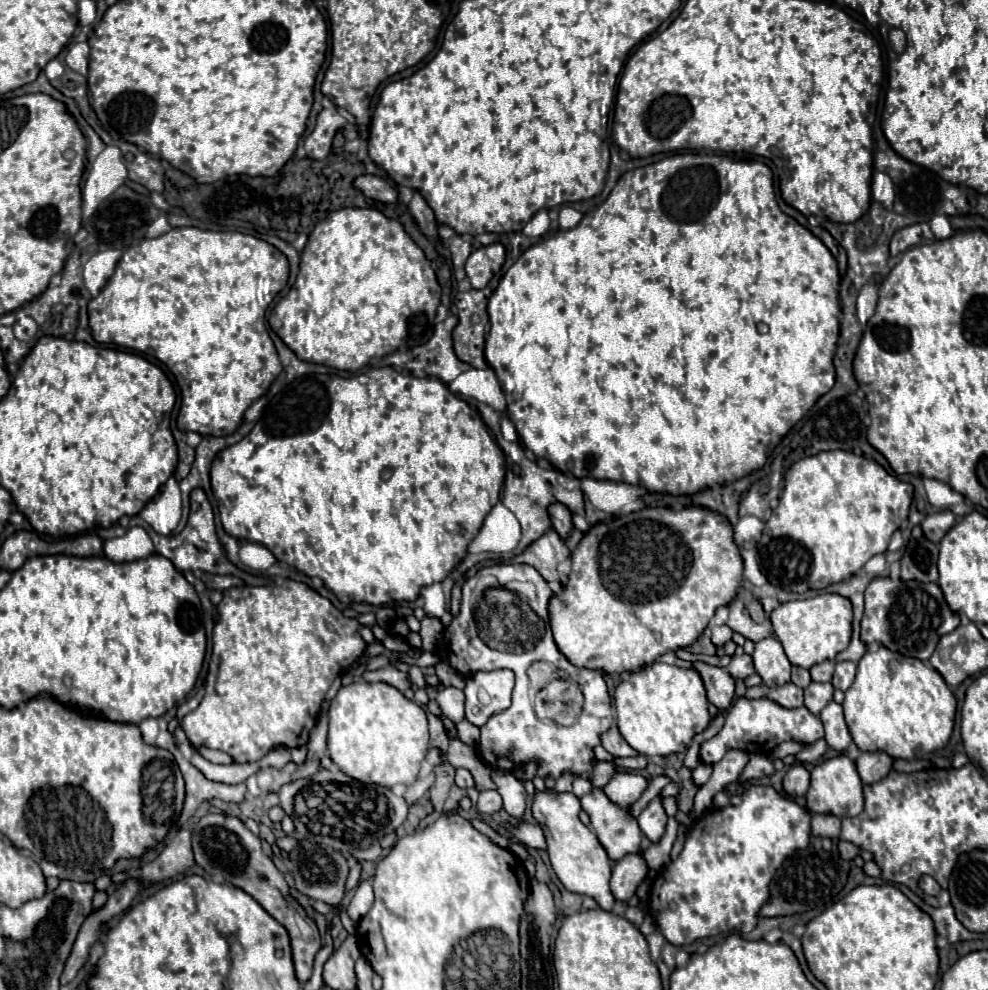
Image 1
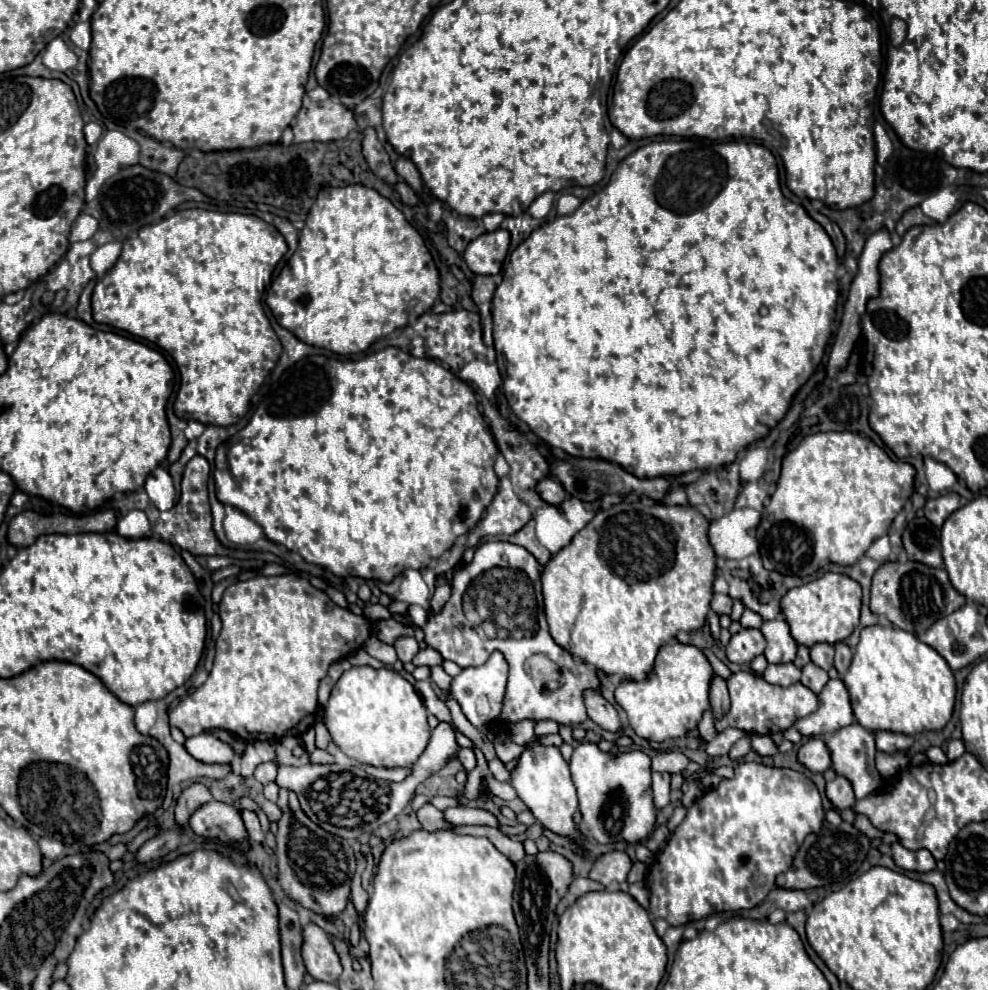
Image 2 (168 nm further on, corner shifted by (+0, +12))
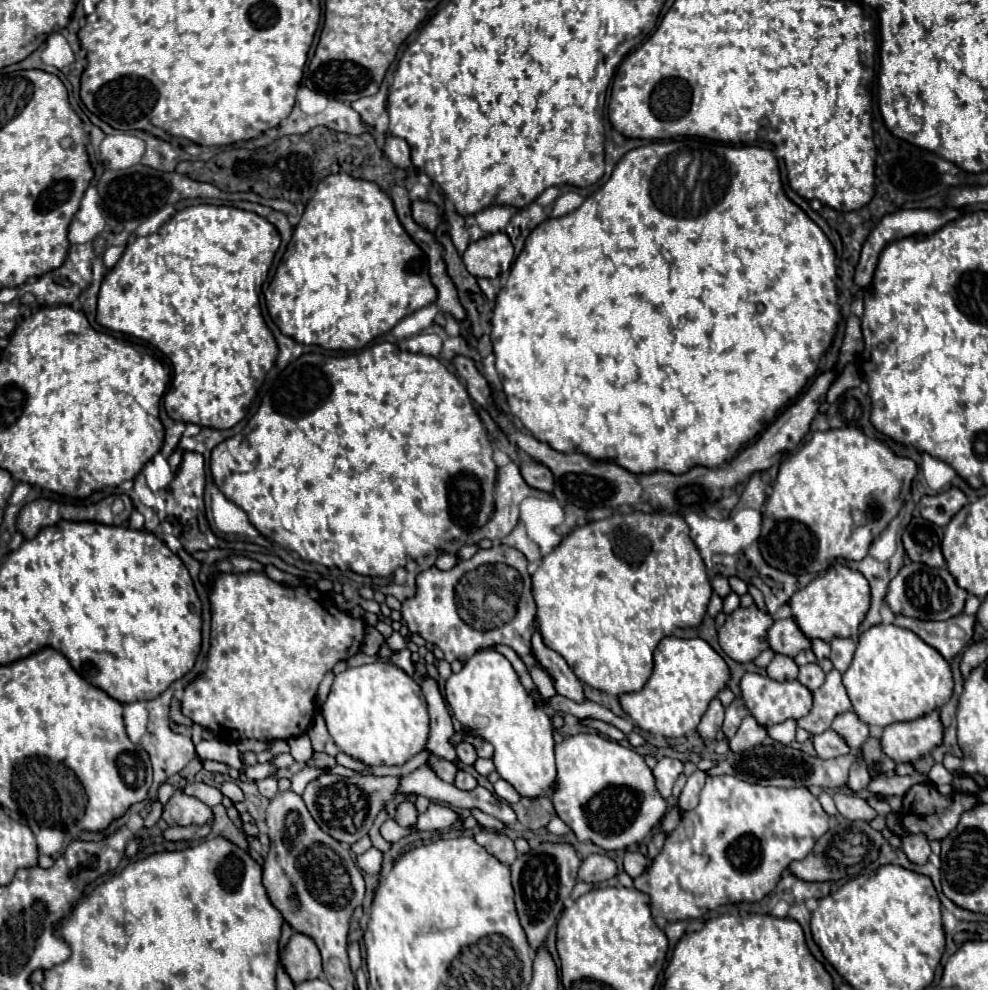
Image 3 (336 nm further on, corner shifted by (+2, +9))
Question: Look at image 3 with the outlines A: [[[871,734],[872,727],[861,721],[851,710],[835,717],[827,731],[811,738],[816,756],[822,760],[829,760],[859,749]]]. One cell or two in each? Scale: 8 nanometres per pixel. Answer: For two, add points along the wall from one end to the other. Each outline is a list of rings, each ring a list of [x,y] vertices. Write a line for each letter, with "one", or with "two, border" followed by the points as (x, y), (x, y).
A: two, border (830, 727), (841, 738), (851, 750)

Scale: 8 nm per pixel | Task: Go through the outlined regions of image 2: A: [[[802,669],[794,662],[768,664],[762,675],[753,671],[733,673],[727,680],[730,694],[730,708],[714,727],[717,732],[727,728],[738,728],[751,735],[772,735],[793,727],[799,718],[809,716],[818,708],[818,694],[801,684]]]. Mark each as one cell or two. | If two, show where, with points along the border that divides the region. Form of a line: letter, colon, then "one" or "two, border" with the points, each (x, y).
A: two, border (762, 675), (767, 681), (776, 685), (788, 686), (800, 681)

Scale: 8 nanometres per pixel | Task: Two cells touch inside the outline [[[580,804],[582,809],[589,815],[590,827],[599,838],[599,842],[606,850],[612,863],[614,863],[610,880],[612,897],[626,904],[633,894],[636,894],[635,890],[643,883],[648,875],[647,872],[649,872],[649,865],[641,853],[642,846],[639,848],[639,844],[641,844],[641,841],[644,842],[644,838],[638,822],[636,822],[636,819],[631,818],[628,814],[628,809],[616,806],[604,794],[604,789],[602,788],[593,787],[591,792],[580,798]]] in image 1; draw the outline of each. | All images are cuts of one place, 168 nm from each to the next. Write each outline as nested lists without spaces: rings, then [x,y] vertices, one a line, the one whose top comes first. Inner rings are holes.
[[[593,787],[591,792],[588,792],[580,798],[582,809],[589,815],[590,827],[595,832],[599,842],[601,842],[604,850],[606,850],[612,863],[618,862],[627,854],[640,853],[642,846],[639,848],[641,841],[644,842],[641,830],[639,829],[636,819],[631,818],[628,814],[628,809],[616,806],[606,794],[604,789]]]
[[[641,852],[627,854],[614,862],[610,880],[612,897],[623,904],[629,902],[633,894],[636,894],[635,890],[646,879],[647,872],[649,865]]]

